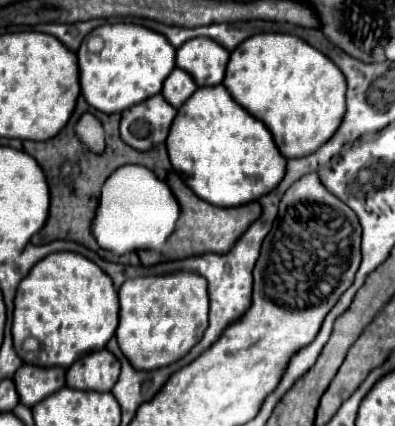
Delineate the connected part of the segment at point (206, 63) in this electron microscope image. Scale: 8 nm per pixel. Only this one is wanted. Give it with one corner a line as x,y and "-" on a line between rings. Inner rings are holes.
193,38
177,48
177,66
187,70
197,86
215,86
225,78
229,50
209,38

